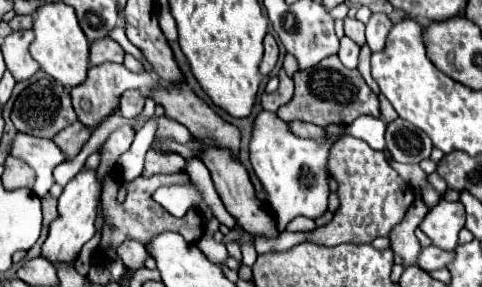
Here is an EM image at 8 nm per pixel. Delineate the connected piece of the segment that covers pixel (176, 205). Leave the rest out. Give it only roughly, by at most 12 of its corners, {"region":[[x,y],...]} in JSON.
{"region":[[191,181],[159,187],[153,197],[165,211],[183,217],[197,211],[207,225],[213,211]]}

